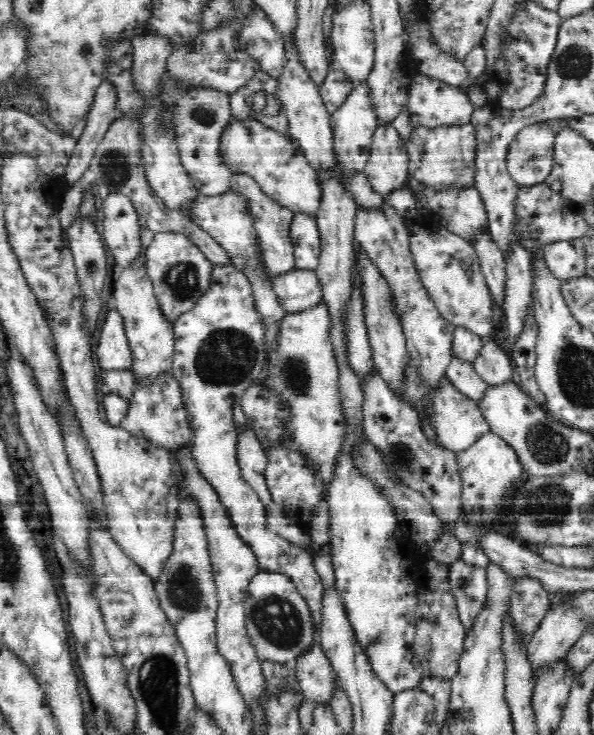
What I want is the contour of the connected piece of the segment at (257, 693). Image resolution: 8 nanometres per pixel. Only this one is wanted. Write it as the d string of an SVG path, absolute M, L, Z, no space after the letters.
M190 449L176 450L172 454L179 458L184 484L186 484L186 492L188 494L192 493L198 499L198 503L202 507L204 523L206 523L207 527L207 538L211 547L211 563L212 567L214 567L214 578L217 586L216 650L230 665L237 686L237 693L242 697L244 704L250 711L260 709L260 706L263 706L268 700L268 683L267 678L264 676L263 661L258 657L258 653L247 635L243 607L243 600L252 577L260 574L262 570L259 558L248 546L248 543L238 535L219 501L217 492L201 475L194 459L190 457Z

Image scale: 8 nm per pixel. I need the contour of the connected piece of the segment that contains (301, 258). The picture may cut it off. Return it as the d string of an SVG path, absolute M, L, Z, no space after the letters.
M296 217L291 226L291 239L297 269L316 271L319 266L321 238L314 219Z

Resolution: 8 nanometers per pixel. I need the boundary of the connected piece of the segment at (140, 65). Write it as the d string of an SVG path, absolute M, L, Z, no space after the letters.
M146 32L132 38L134 45L134 77L144 95L156 96L158 79L165 74L168 60L182 46L164 34Z

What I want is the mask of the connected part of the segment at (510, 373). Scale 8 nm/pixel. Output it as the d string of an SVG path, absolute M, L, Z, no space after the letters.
M491 340L483 341L472 363L486 384L500 384L515 378L510 356Z

